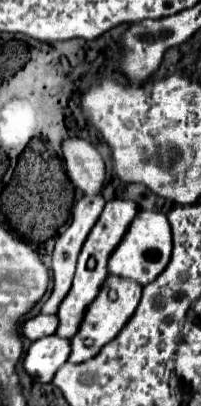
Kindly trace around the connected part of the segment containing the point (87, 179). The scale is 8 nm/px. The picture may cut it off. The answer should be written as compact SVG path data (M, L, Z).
M66 139L62 149L72 183L84 195L100 195L104 187L104 161L100 153L84 139Z

